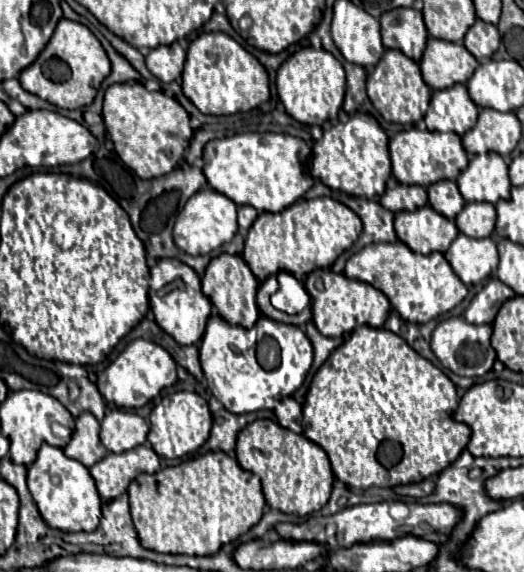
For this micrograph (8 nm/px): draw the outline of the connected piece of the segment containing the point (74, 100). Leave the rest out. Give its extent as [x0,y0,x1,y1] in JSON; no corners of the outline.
[19,19,111,109]

